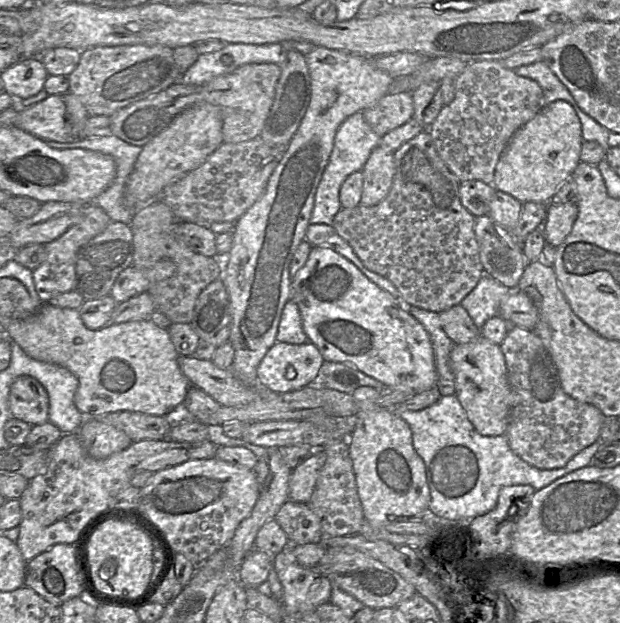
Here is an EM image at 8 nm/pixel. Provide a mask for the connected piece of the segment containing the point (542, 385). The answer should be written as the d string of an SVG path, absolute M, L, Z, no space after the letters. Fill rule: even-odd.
M510 325L500 347L505 356L510 386L510 414L504 436L511 450L522 460L539 469L564 467L574 455L599 438L604 415L597 407L579 402L564 392L550 350L533 331Z

